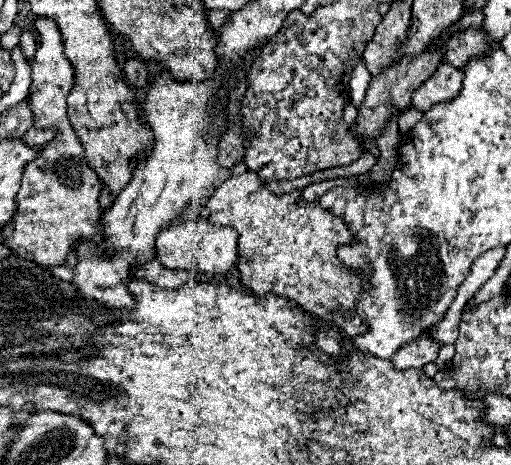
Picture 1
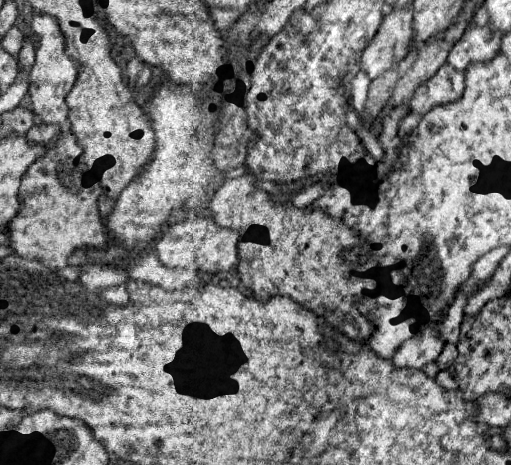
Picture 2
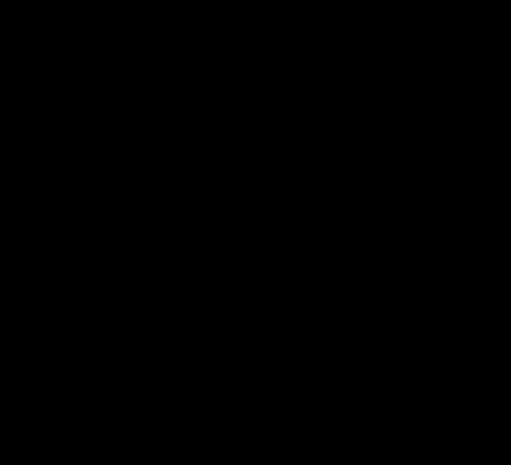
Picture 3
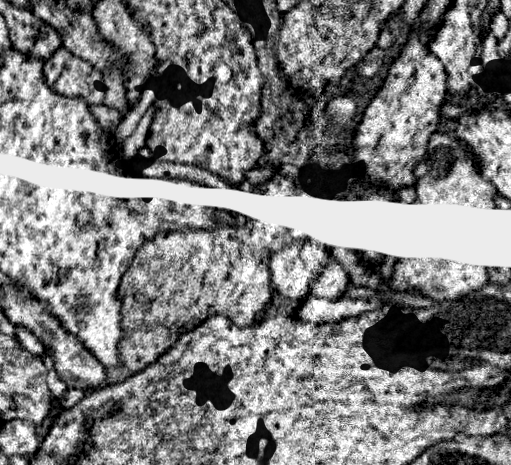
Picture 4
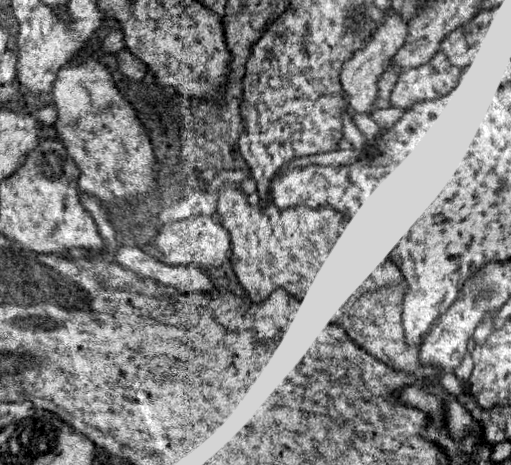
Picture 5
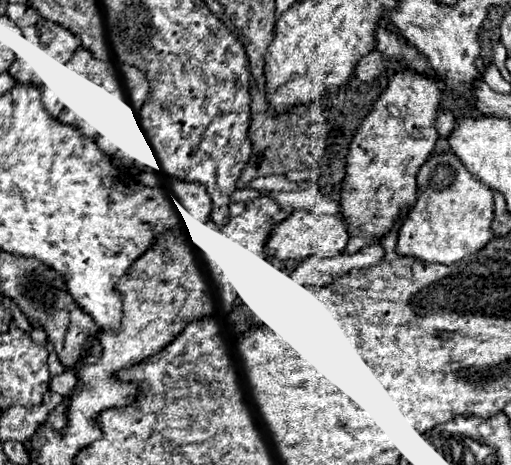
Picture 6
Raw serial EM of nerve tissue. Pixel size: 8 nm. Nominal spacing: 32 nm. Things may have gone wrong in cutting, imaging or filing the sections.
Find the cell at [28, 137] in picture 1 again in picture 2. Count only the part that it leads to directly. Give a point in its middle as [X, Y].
[44, 134]

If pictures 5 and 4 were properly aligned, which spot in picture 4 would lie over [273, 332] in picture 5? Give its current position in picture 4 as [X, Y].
[226, 357]

